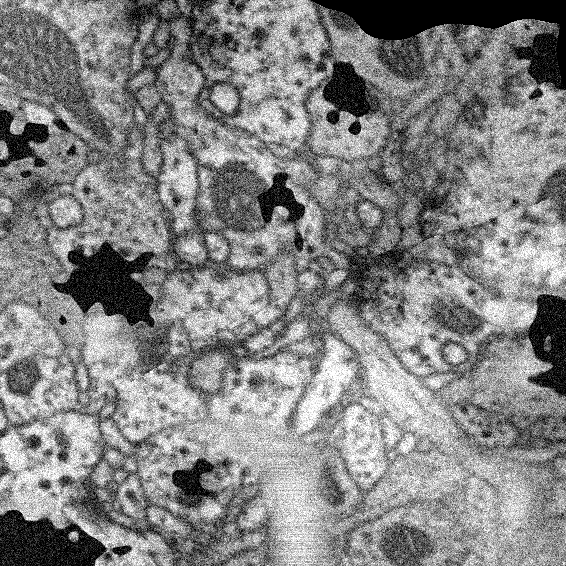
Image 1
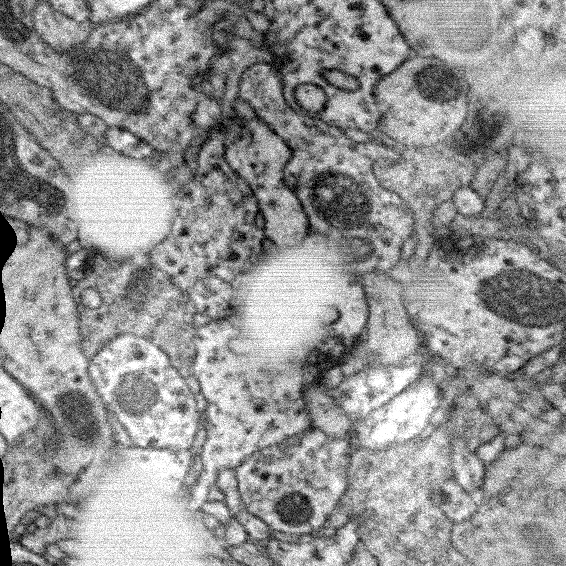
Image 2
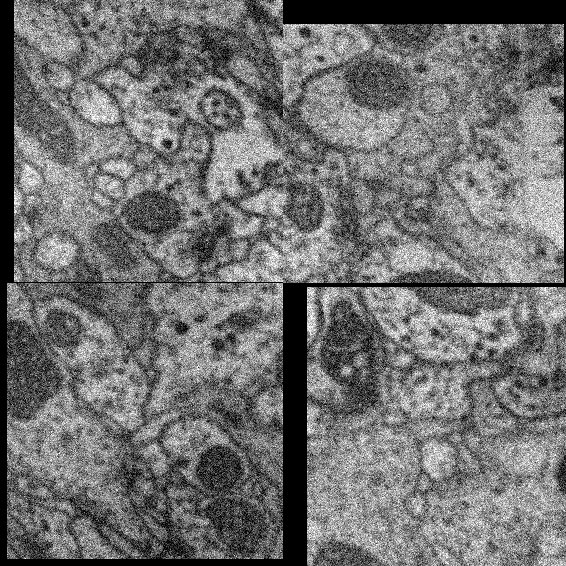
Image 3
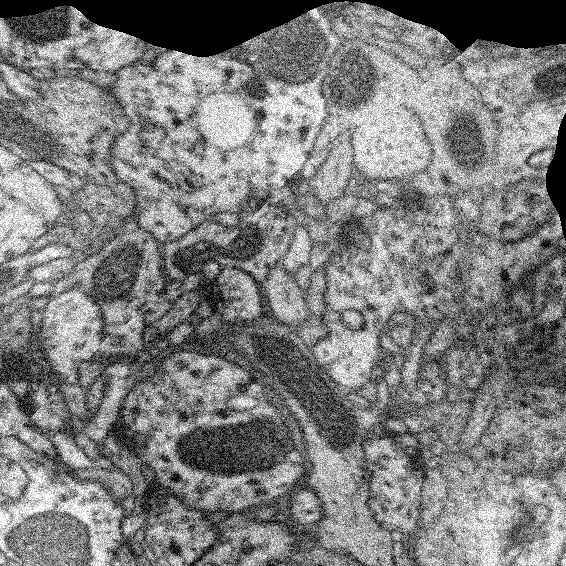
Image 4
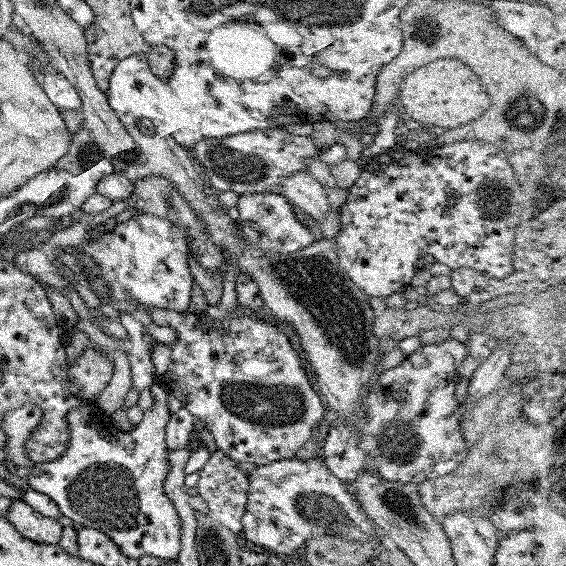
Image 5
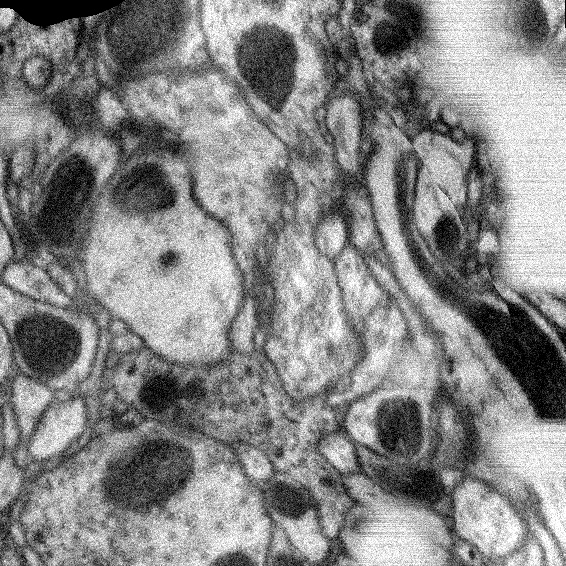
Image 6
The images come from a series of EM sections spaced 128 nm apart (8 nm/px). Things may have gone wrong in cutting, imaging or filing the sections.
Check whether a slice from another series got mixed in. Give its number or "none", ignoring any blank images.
6

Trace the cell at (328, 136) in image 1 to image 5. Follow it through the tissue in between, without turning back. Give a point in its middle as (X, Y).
(440, 93)

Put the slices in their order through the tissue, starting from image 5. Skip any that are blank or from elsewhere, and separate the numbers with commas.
5, 4, 1, 2, 3

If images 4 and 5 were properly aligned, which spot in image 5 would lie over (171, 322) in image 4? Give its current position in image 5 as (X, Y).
(213, 268)

